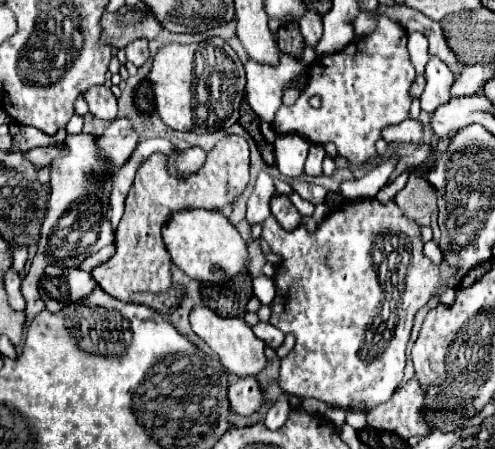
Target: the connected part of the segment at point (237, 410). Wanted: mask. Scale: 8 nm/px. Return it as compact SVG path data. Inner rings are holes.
M254 376L236 378L228 386L228 402L230 402L230 410L238 416L250 416L254 410L258 410L262 404L262 396Z

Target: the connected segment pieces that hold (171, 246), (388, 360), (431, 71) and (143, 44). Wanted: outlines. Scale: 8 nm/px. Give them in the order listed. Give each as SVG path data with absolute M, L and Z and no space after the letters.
M188 208L174 212L166 222L168 224L162 226L162 240L166 244L166 250L170 252L172 262L190 278L220 284L220 280L230 280L230 276L236 276L236 272L244 272L244 268L248 268L246 244L238 230L220 212Z
M360 198L344 202L342 208L328 212L312 234L306 230L304 222L296 230L286 232L274 216L268 216L262 224L262 238L268 242L270 250L282 258L274 274L276 298L270 304L270 322L284 334L294 334L296 338L292 352L280 362L280 390L300 398L310 396L344 410L352 408L364 412L388 400L404 376L404 350L414 316L442 286L440 268L422 252L424 242L420 226L408 220L394 200L380 204L376 198Z
M430 56L424 78L426 78L426 88L420 96L420 106L426 112L434 112L438 106L442 106L450 100L448 88L452 86L454 74L438 56Z
M134 40L126 46L126 58L134 66L142 66L148 60L148 42L146 40Z

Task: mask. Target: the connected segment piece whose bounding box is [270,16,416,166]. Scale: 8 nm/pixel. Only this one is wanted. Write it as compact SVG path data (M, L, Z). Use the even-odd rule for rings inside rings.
M380 16L376 30L364 38L354 38L342 52L318 56L308 66L308 80L292 106L280 106L270 122L276 134L300 134L314 144L336 144L338 154L352 166L368 162L376 154L376 140L384 126L400 124L408 118L412 104L410 86L416 78L408 56L408 34L388 16ZM320 96L320 108L310 106L310 98Z

